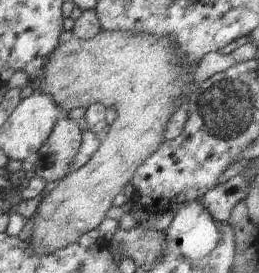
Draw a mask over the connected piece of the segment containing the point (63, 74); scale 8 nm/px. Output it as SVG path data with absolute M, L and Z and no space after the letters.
M102 30L90 40L74 37L50 53L48 63L44 63L44 71L32 82L32 85L38 85L35 91L50 95L62 114L67 114L81 105L84 108L84 97L91 97L106 108L116 109L118 115L92 159L84 167L71 171L58 181L58 185L38 205L34 215L33 232L27 240L36 255L52 255L54 251L78 242L82 235L93 229L108 228L106 214L113 207L112 202L123 192L123 188L132 179L134 171L144 163L144 159L150 157L158 149L158 145L165 141L166 125L174 111L180 108L179 101L182 95L190 95L196 68L197 65L180 65L180 51L172 45L170 39L130 31Z

